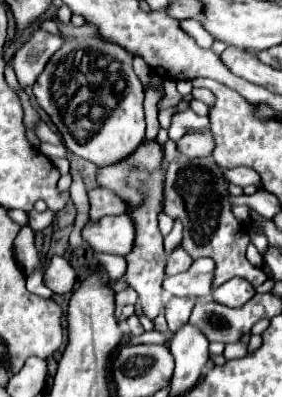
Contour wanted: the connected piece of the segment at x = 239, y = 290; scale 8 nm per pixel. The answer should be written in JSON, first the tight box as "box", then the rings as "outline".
{"box":[212,279,256,307],"outline":[[[230,279],[224,285],[220,285],[218,289],[212,291],[212,299],[216,303],[222,303],[226,307],[242,307],[246,301],[250,301],[256,295],[254,287],[250,283],[246,283],[244,279]]]}

